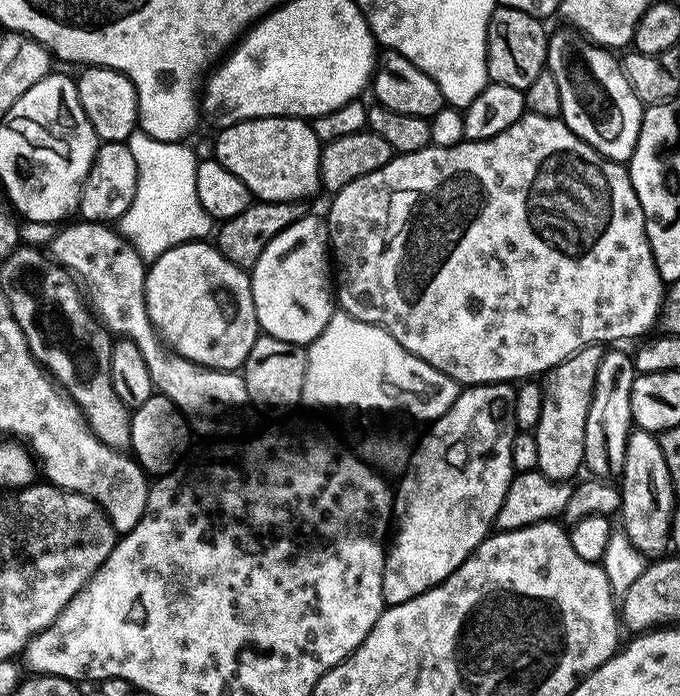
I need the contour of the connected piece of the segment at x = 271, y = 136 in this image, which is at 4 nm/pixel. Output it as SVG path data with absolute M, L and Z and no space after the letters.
M263 116L257 120L243 120L215 133L215 159L230 174L242 178L257 201L307 201L321 191L320 149L322 141L316 137L311 123L298 116Z

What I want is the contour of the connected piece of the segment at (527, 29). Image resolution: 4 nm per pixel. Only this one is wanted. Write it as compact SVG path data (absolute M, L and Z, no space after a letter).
M497 6L492 12L492 17L488 23L488 78L491 83L502 86L514 86L521 90L530 86L538 74L545 71L548 62L548 38L549 29L544 29L537 17L526 14L522 10L514 10Z

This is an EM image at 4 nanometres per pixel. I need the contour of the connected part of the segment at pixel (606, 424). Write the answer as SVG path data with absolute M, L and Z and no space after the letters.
M605 351L598 362L598 372L592 391L590 410L586 414L586 438L584 439L584 462L596 478L616 478L624 468L626 442L633 427L630 410L630 390L638 373L632 365L632 356L624 352Z

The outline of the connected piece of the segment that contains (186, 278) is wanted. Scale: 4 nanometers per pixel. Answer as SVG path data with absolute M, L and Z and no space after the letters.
M192 240L188 244L179 244L151 261L144 277L144 301L152 327L161 340L182 358L207 368L223 372L243 369L250 346L254 346L257 336L261 335L249 273L227 260L212 242Z

